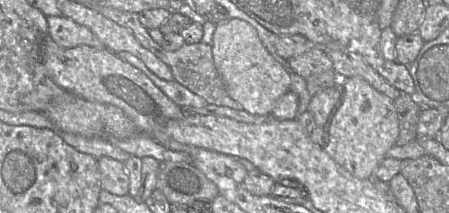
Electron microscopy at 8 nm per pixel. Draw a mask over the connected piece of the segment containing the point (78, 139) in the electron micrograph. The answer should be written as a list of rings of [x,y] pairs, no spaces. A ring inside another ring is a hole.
[[[58,132],[61,138],[79,152],[94,156],[97,160],[100,157],[109,157],[124,163],[132,155],[114,147],[104,137],[87,138],[72,133]]]

